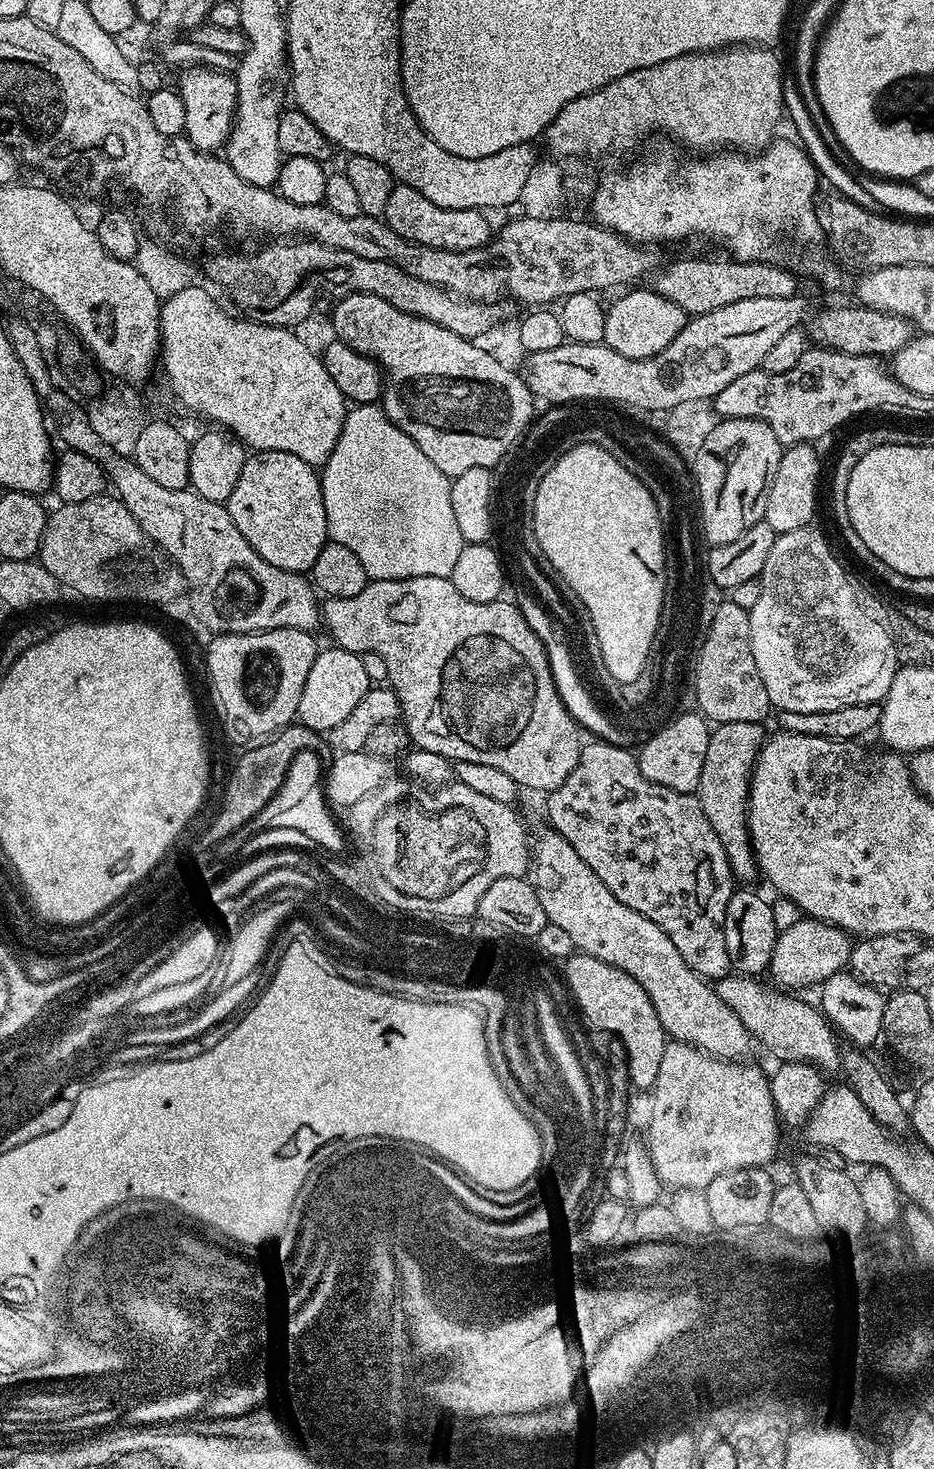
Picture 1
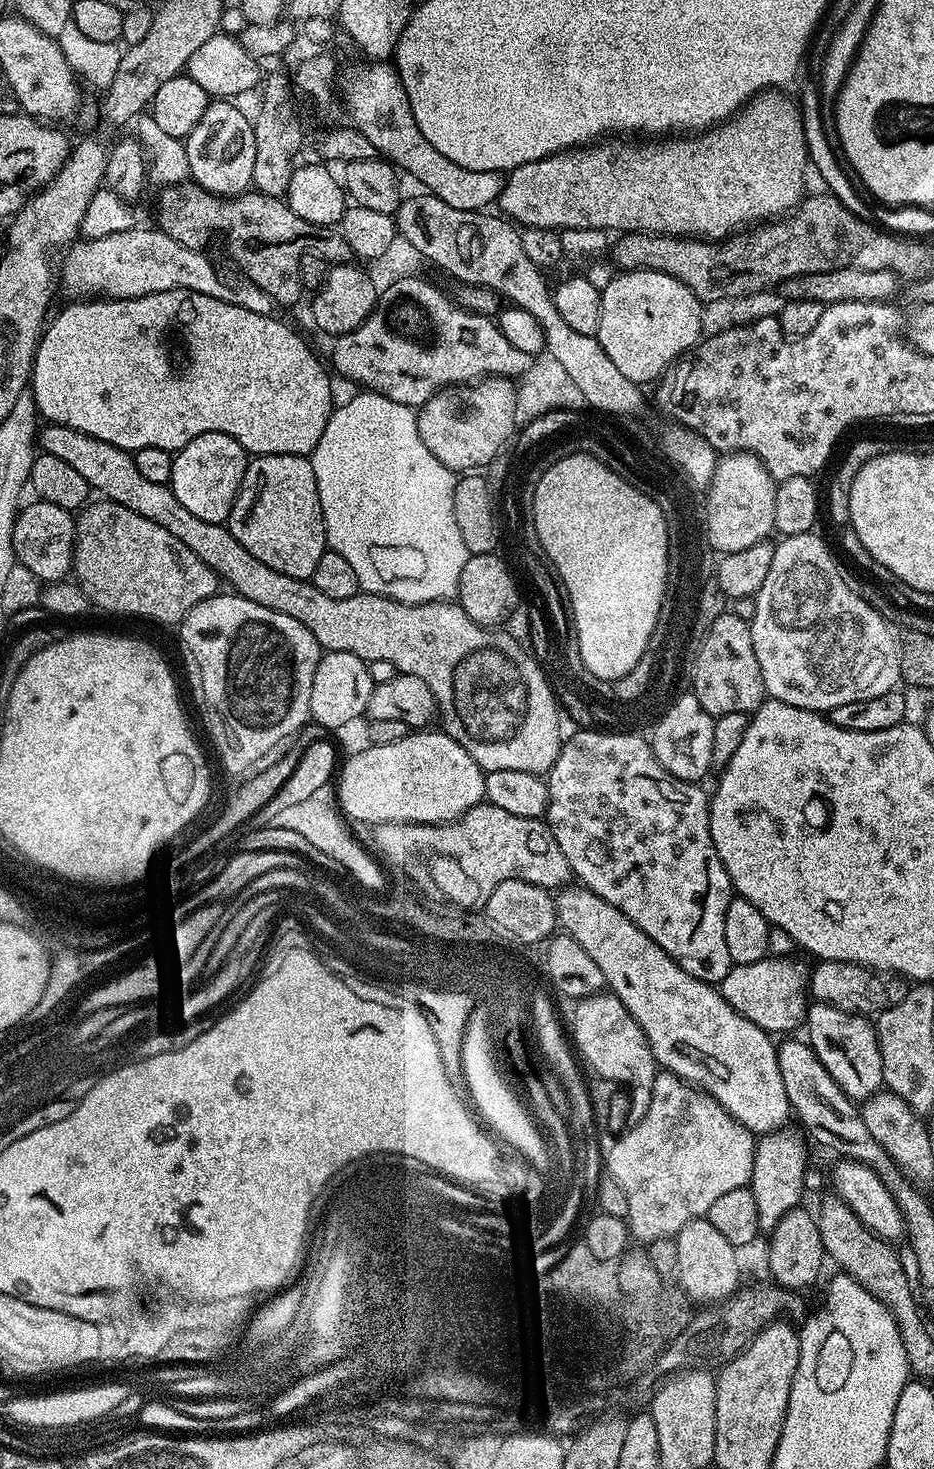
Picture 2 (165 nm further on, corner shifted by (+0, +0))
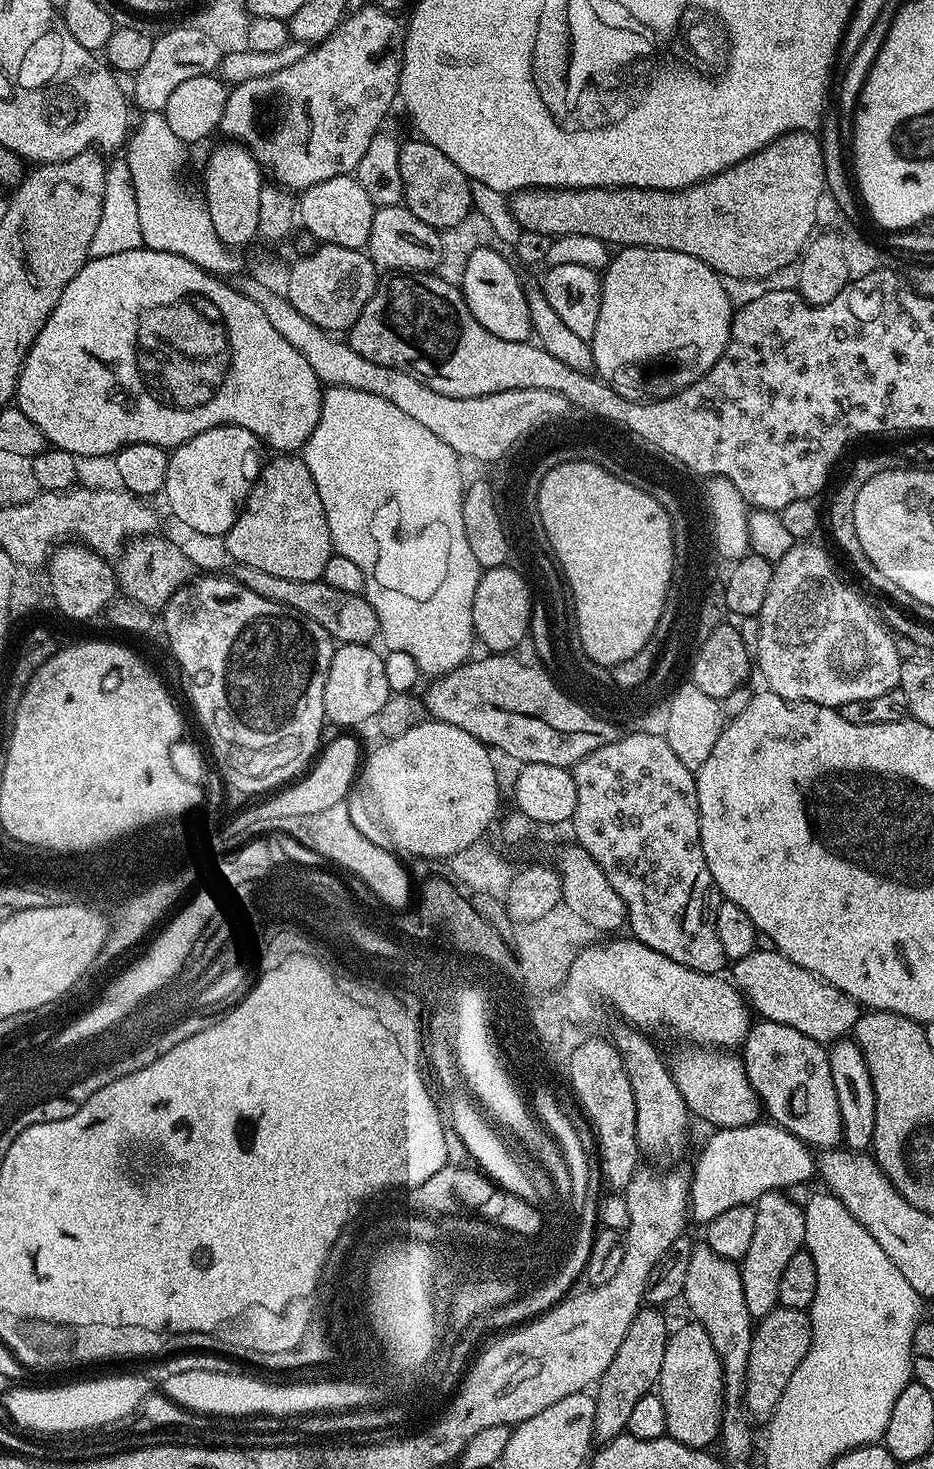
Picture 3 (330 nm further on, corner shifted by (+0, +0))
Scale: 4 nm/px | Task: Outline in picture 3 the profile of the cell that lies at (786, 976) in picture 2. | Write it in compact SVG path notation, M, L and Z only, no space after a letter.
M620 938L609 939L609 944L581 947L568 970L569 986L583 988L589 998L605 1000L622 1021L637 1030L662 1024L673 1028L684 1039L681 1041L696 1046L736 1050L743 1045L754 1016L731 979L690 970L634 938L616 939Z

